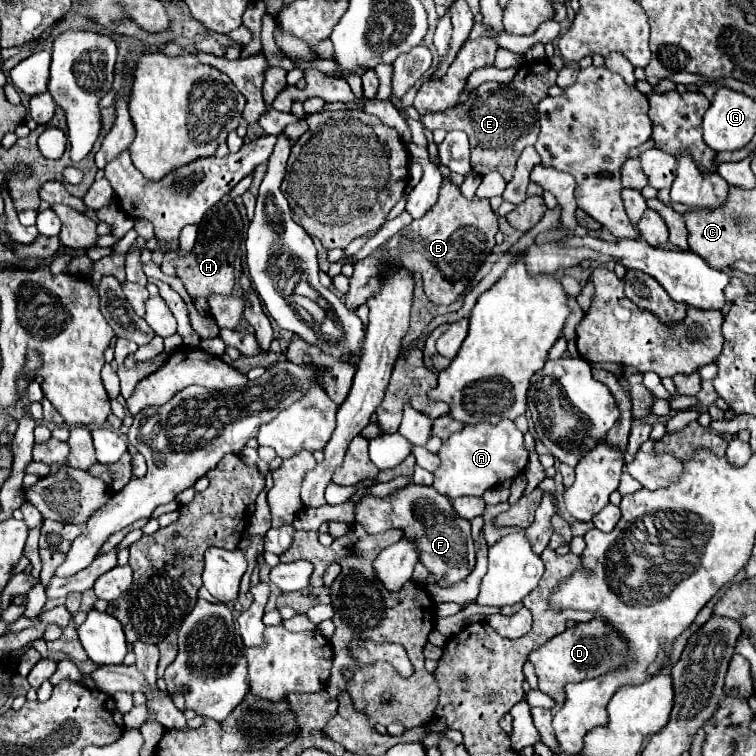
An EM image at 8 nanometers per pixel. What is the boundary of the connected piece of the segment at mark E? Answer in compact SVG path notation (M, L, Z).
M547 62L523 64L509 84L485 82L475 92L469 94L469 100L465 104L453 106L445 112L425 114L421 116L421 122L429 130L435 128L463 130L471 142L473 172L483 176L495 170L509 182L521 150L537 142L537 134L539 134L537 104L541 98L547 96L547 90L555 84L555 78L557 72Z

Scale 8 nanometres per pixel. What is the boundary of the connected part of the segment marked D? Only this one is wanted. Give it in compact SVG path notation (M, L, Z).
M593 618L591 622L575 624L567 628L563 634L545 642L539 650L529 654L529 660L535 666L539 676L539 690L551 696L559 706L565 702L565 684L567 682L583 682L587 678L601 676L609 670L615 670L625 656L623 640L605 624L601 618Z

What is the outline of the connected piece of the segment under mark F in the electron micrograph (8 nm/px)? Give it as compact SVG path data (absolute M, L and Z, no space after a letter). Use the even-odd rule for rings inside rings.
M405 486L387 498L363 498L355 510L355 520L365 526L369 534L379 534L389 528L401 528L407 538L419 544L419 560L435 576L437 586L449 588L467 578L475 568L475 548L471 538L471 524L455 514L451 500L431 486Z

